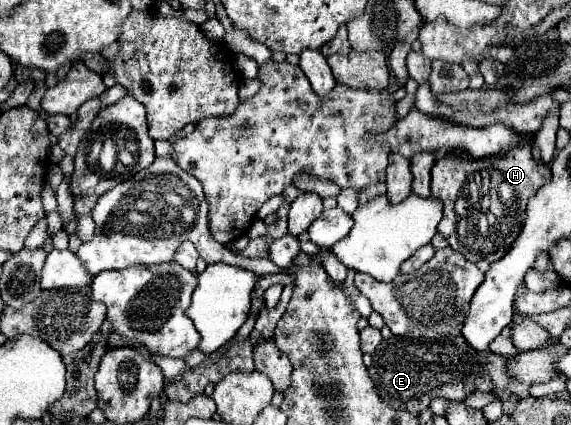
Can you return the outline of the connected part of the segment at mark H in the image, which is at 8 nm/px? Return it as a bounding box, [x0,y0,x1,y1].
[432,142,550,262]

